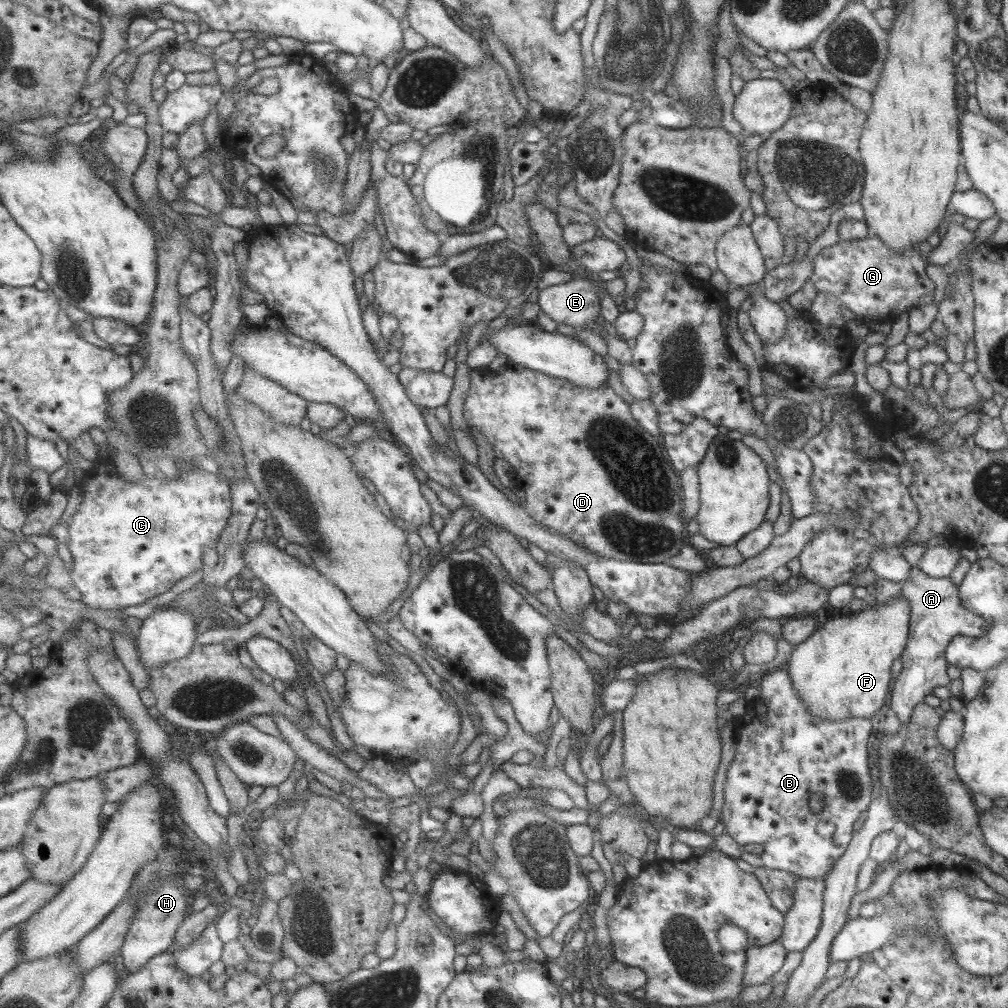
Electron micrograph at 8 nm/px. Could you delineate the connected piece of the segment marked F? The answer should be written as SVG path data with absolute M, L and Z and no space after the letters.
M894 598L865 611L831 618L815 628L800 644L793 646L783 667L789 675L793 692L804 702L809 714L821 720L841 721L846 718L869 718L882 708L891 684L890 666L907 644L909 607L904 598Z

